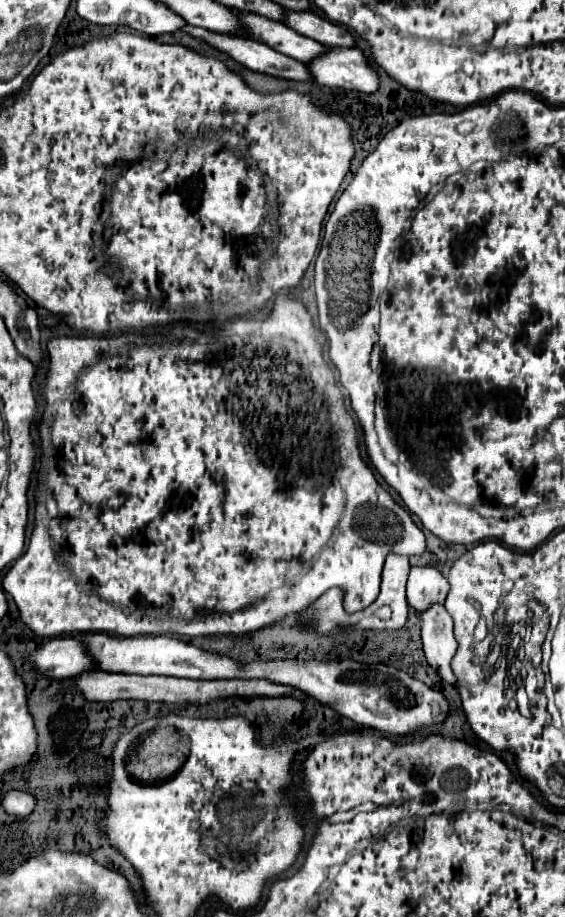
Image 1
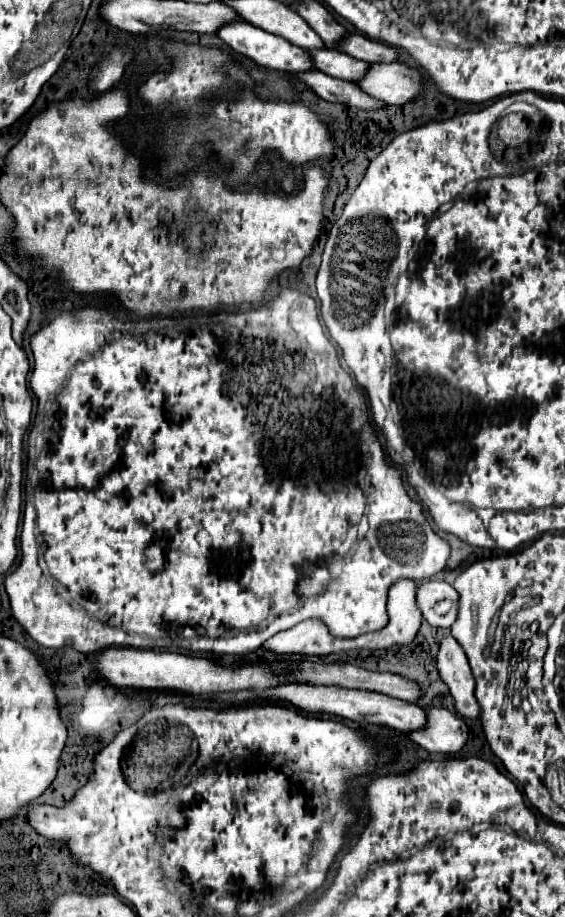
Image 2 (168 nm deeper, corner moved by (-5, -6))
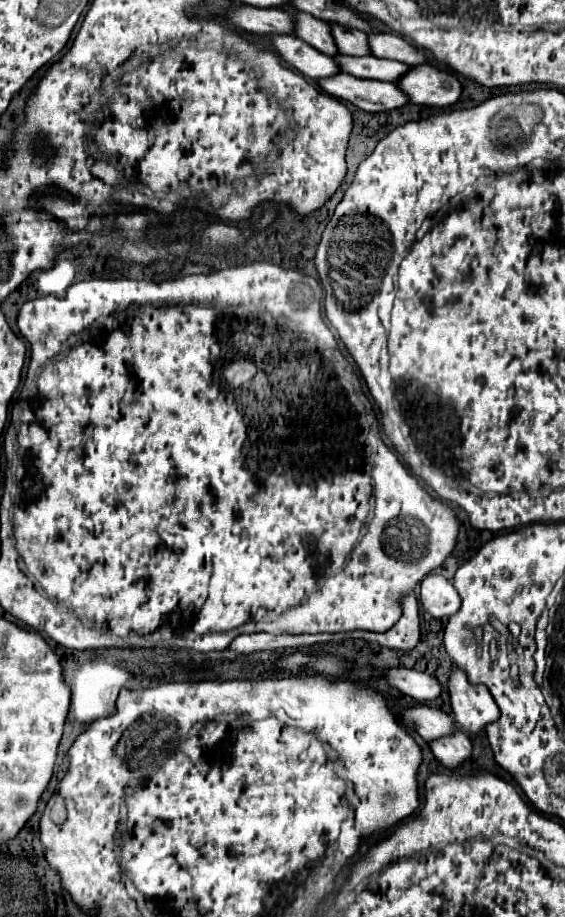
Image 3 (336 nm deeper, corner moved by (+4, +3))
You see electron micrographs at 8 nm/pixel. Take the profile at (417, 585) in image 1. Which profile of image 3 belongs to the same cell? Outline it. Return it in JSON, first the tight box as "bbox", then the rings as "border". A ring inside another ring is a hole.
{"bbox":[420,575,460,619],"border":[[[426,575],[420,583],[420,603],[434,619],[442,619],[460,609],[460,595],[446,577]]]}

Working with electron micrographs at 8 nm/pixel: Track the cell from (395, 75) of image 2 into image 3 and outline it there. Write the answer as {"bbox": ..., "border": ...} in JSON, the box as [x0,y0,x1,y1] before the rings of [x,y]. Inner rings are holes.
{"bbox":[396,63,462,107],"border":[[[424,63],[410,67],[410,71],[404,73],[400,81],[396,81],[396,87],[404,91],[410,103],[432,107],[454,105],[462,91],[460,81],[452,73]]]}

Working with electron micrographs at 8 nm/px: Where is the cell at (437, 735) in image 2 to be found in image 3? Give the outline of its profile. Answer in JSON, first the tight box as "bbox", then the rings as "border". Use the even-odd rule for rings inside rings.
{"bbox":[430,729,472,769],"border":[[[460,729],[454,731],[452,735],[444,735],[444,739],[434,739],[430,743],[430,749],[434,753],[434,757],[438,761],[442,761],[442,765],[446,765],[448,769],[454,769],[456,765],[460,765],[464,759],[470,757],[472,753],[472,743],[468,739],[468,735],[464,735]]]}

